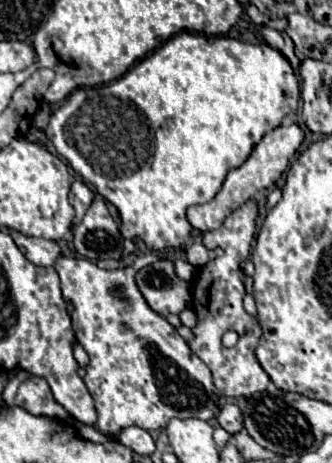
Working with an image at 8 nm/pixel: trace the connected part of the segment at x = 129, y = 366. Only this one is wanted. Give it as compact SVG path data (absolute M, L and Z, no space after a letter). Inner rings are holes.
M68 256L58 258L54 266L60 274L64 298L74 304L72 326L76 332L76 340L90 356L84 382L96 402L96 428L102 434L118 434L128 426L138 426L144 430L162 430L172 418L210 420L218 414L218 394L208 366L204 366L204 362L196 354L192 354L188 342L178 334L178 330L164 316L156 314L140 294L136 286L136 270L140 270L142 266L146 266L146 262L144 258L138 258L130 266L102 270L86 258Z

